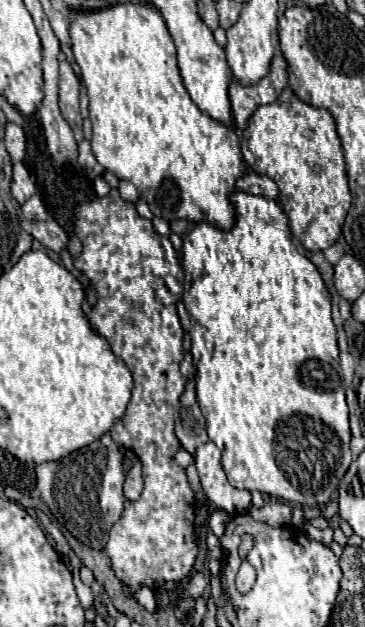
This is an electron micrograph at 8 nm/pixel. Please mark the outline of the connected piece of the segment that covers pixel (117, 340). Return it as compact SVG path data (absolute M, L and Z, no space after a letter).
M110 190L108 196L80 204L76 208L74 234L82 240L84 246L82 256L74 260L76 268L90 278L90 282L96 286L98 292L98 301L87 318L93 328L97 328L96 332L112 344L114 354L126 362L126 366L134 376L134 390L132 390L128 410L124 418L116 420L116 424L110 428L110 436L116 444L136 452L136 456L142 462L142 474L144 474L144 490L138 500L124 504L122 518L110 530L106 554L112 560L112 570L128 586L130 594L136 594L136 590L142 584L148 584L150 588L176 588L180 580L190 576L198 554L198 546L194 542L194 526L192 526L194 524L192 488L188 486L186 470L178 466L174 460L174 454L180 446L174 434L174 408L186 384L180 372L180 362L184 358L184 348L182 348L184 332L182 326L178 324L174 304L166 306L166 302L158 304L148 300L142 284L136 282L134 272L162 272L162 270L170 270L170 266L172 270L182 270L180 266L176 266L178 254L168 238L158 236L154 232L150 220L138 216L136 206L132 202L120 198L118 190Z

